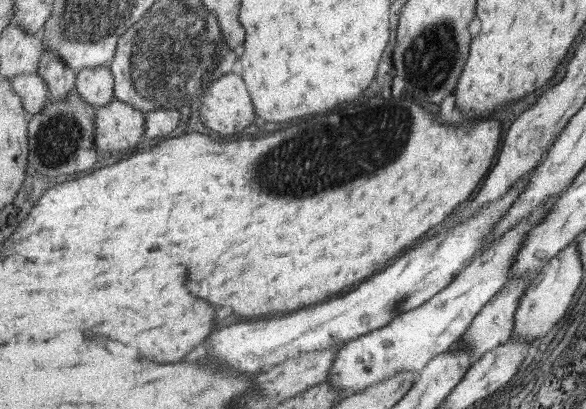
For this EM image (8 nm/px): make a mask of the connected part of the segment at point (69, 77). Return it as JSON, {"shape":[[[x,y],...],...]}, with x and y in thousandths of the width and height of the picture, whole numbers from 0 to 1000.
{"shape":[[[77,122],[65,178],[84,208],[84,237],[111,242],[130,215],[131,178],[99,134],[101,130]]]}

